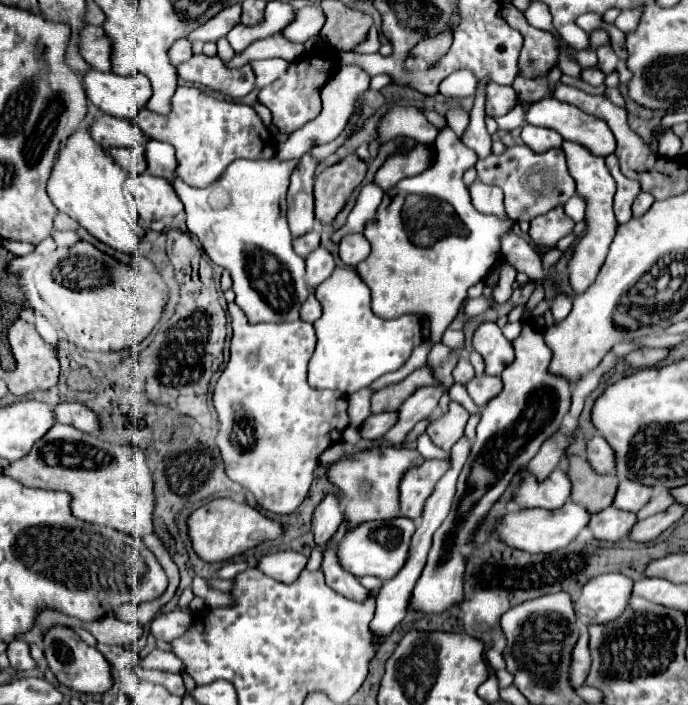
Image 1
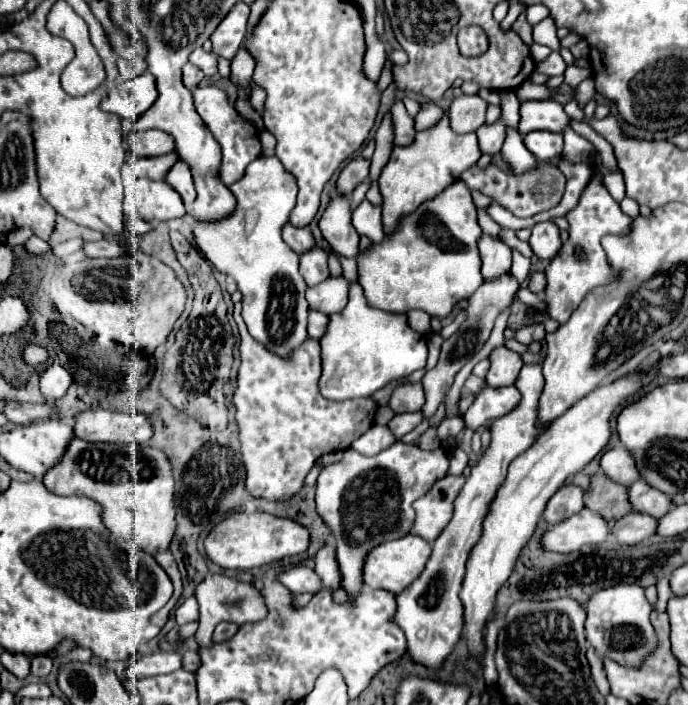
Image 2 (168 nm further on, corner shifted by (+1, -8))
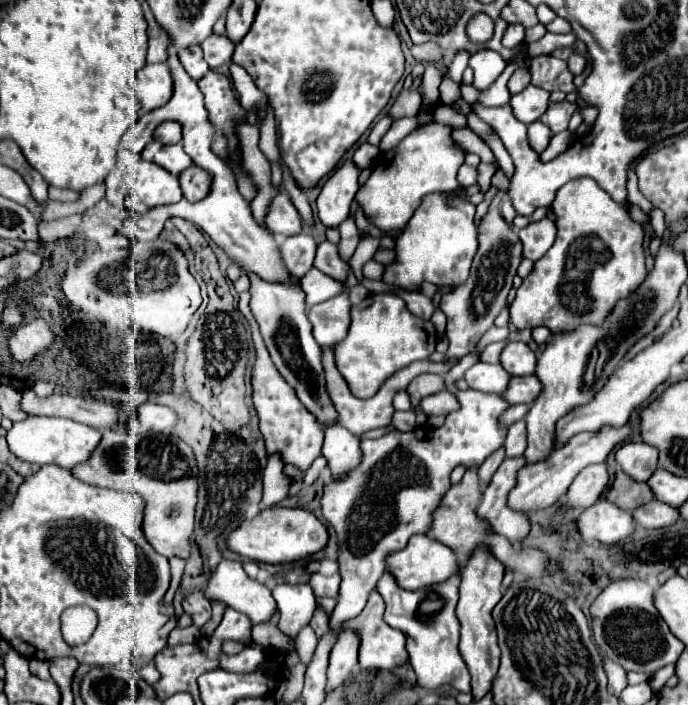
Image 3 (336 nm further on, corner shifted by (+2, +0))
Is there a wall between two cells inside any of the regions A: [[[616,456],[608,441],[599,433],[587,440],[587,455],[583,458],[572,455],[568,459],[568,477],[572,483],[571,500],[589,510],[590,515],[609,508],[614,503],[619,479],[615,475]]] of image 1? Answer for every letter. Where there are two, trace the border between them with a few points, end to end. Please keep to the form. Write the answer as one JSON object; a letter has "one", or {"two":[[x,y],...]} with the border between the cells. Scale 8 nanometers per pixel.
{"A":{"two":[[585,456],[591,467],[598,473],[613,473]]}}

